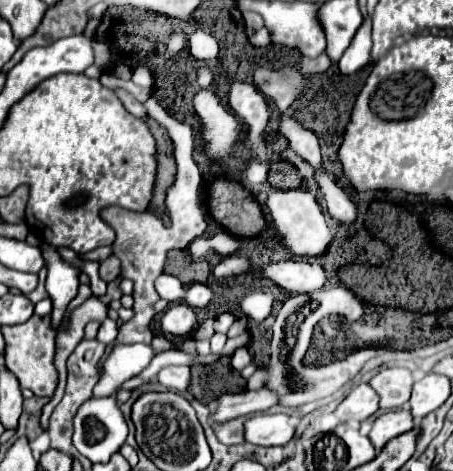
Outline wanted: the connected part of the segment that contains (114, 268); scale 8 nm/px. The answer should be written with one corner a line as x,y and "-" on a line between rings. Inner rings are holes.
110,256
106,258
102,264
100,264
100,278
104,282
112,282
116,280
120,274
120,260
116,256

